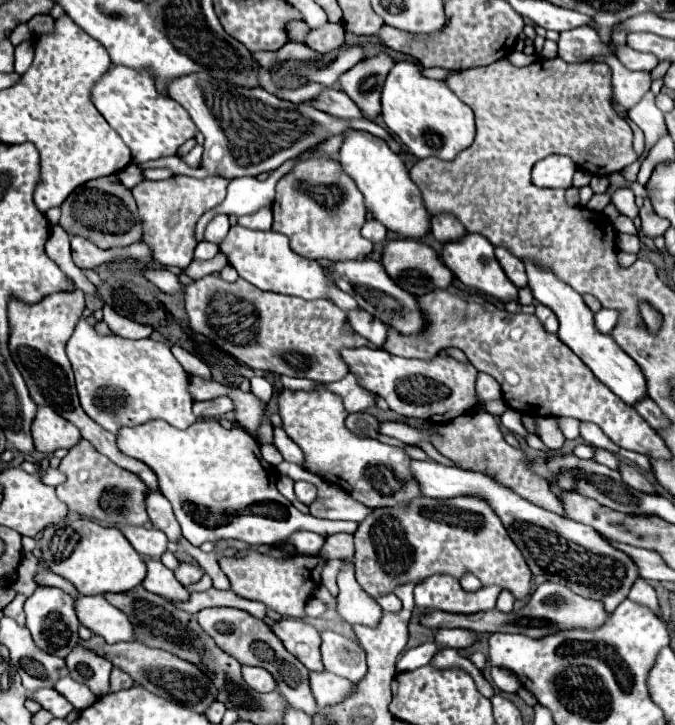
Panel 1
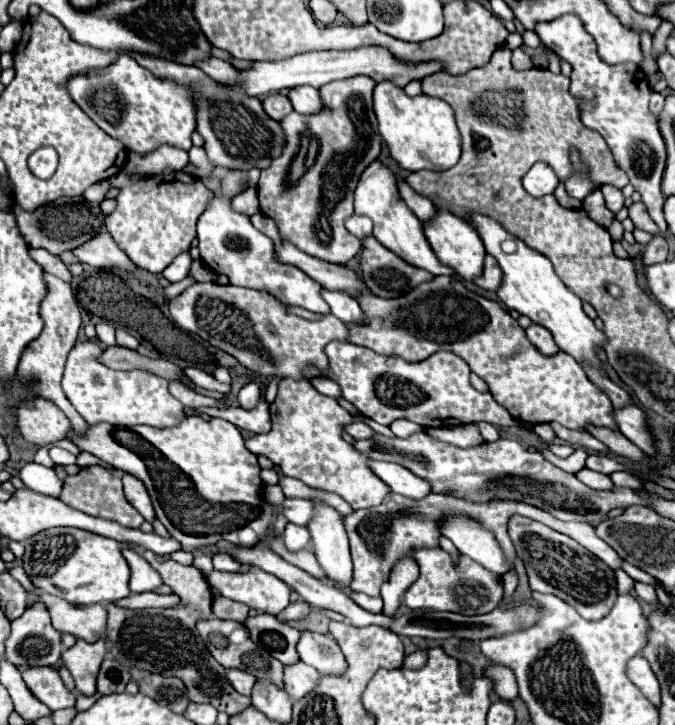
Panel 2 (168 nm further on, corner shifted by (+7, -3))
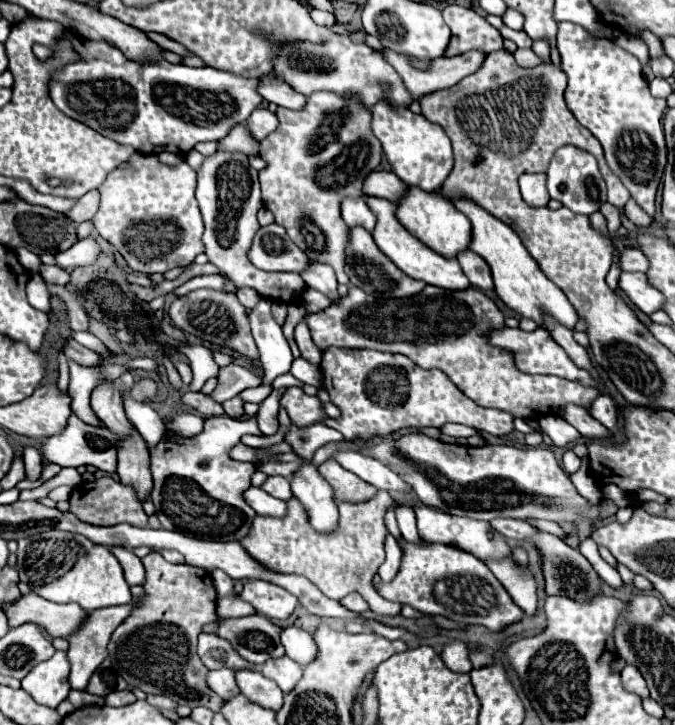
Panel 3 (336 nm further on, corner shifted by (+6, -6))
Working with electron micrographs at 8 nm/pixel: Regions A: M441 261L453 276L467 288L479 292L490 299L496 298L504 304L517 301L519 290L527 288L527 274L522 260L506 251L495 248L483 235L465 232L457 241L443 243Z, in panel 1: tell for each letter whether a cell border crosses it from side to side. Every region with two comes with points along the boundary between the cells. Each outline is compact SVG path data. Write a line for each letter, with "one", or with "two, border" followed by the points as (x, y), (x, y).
A: two, border (495, 248), (494, 256), (499, 267), (518, 290)

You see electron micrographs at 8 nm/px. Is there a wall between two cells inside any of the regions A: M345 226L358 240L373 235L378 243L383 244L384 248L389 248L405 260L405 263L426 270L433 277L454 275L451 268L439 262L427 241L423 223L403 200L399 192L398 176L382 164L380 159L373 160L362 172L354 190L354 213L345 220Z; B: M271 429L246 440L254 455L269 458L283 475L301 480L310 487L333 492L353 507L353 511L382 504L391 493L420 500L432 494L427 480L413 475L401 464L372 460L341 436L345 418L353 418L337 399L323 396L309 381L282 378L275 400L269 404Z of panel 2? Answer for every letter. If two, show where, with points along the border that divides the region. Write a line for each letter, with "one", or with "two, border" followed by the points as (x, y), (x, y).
A: two, border (353, 213), (365, 215), (371, 221), (372, 234)
B: two, border (372, 460), (368, 465), (392, 492)

